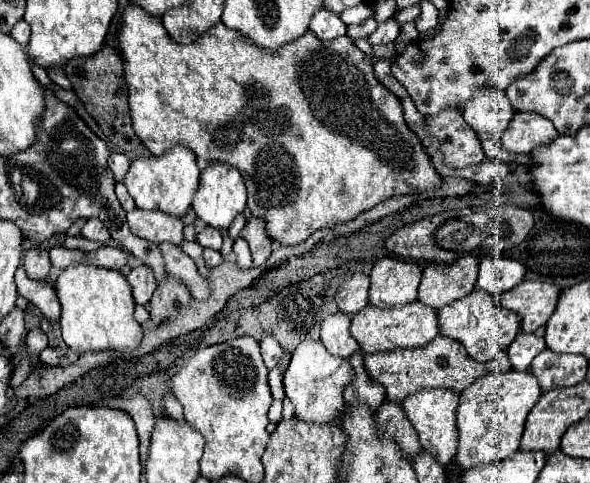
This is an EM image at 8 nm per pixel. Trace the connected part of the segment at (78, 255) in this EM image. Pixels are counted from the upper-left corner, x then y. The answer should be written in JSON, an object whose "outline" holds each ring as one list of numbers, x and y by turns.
{"outline":[[57,246,57,248,51,248,49,250,49,256,51,256,51,264,61,270,65,266,69,266,71,262,79,262,85,258,85,252,83,250,67,250,63,246]]}

